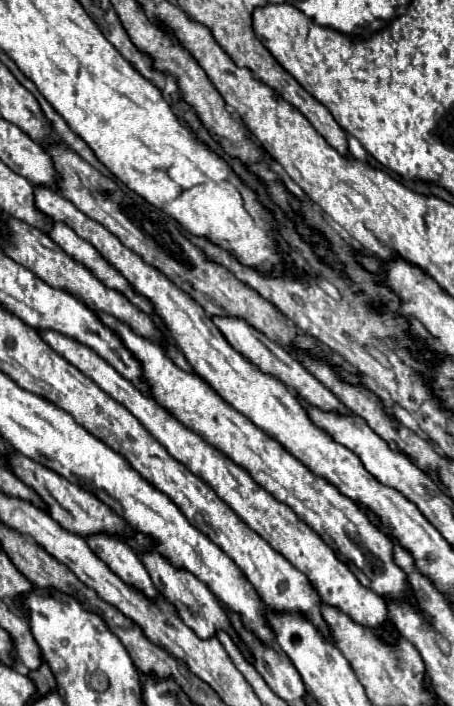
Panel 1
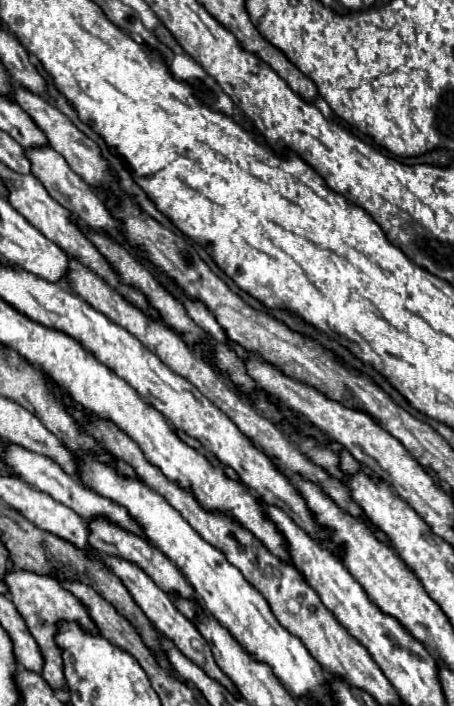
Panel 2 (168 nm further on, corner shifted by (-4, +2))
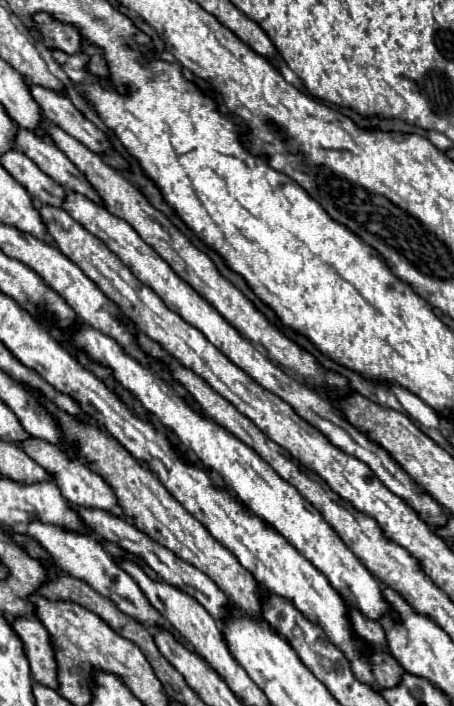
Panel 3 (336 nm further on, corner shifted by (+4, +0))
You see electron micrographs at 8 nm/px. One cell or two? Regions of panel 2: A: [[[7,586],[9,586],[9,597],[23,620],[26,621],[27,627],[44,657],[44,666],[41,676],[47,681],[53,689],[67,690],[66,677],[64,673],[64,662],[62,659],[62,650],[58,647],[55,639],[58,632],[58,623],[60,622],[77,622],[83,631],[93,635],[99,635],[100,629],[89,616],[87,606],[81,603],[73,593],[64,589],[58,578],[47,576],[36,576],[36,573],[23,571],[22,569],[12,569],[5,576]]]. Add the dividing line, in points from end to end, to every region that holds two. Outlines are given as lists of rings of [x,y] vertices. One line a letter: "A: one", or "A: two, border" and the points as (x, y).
A: one

